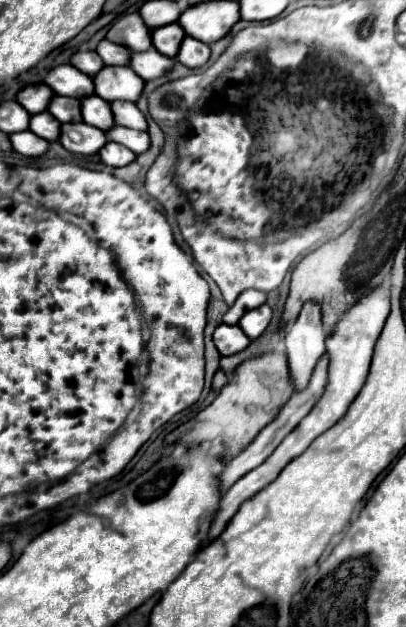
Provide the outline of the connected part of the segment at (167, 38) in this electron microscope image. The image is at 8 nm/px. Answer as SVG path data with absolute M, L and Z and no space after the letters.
M177 23L151 29L151 43L153 43L153 47L159 53L167 55L167 57L175 57L177 55L183 37L185 37L185 33L183 33L181 25L177 25Z

